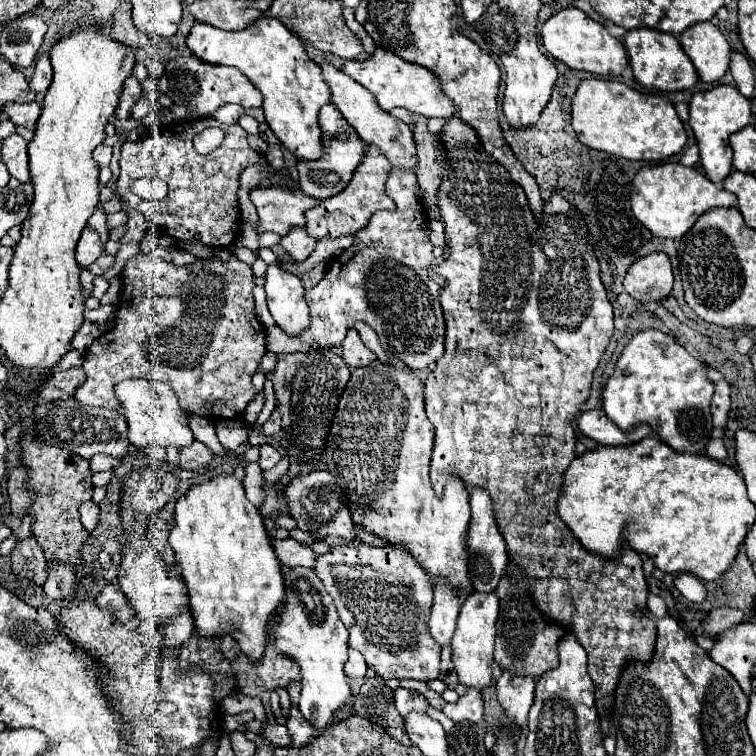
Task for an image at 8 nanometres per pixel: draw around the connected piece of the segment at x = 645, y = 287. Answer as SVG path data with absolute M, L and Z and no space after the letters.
M651 253L637 259L629 267L623 279L623 287L639 303L663 301L671 295L673 289L673 271L669 257L665 253Z

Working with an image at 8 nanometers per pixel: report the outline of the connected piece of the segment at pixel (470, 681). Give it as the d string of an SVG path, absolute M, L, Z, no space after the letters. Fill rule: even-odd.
M473 591L467 595L467 599L461 607L461 613L457 619L457 629L451 639L451 649L453 649L453 663L455 663L455 671L459 675L459 681L465 683L467 687L485 689L491 683L497 615L499 615L499 599L495 593Z

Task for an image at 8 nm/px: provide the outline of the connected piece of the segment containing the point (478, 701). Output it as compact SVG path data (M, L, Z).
M467 689L463 697L459 697L457 703L447 703L443 707L443 713L453 719L455 723L459 721L481 721L483 719L483 695L477 689Z

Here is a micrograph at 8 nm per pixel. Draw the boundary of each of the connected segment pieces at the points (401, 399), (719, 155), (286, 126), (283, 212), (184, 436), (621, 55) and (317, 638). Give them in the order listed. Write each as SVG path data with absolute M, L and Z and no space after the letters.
M375 361L369 367L359 367L351 371L351 379L339 399L337 405L337 413L333 417L333 427L327 439L327 447L323 453L323 461L327 463L329 473L337 479L337 483L341 485L341 489L345 491L345 495L349 497L349 507L351 507L351 515L353 521L357 525L361 525L365 531L371 531L379 537L383 537L389 543L405 543L405 549L411 551L411 555L421 563L421 567L425 567L425 571L437 579L437 577L445 577L455 589L459 589L461 593L469 593L471 589L471 581L467 575L467 551L465 551L465 543L467 543L467 531L469 531L469 519L471 519L471 511L469 511L469 493L457 485L447 485L443 495L437 497L437 493L433 491L433 485L429 481L429 459L431 459L431 447L433 447L433 425L429 423L429 419L425 417L425 405L423 405L423 383L421 379L411 371L411 369L401 369L389 363L381 363Z
M717 85L709 91L699 91L689 103L689 125L697 137L701 165L713 183L723 181L733 169L733 149L729 147L729 135L751 123L751 103L731 85Z
M265 17L249 23L241 31L221 31L207 23L195 23L187 35L187 45L199 59L213 65L233 65L255 83L263 93L267 125L297 159L321 157L323 147L317 115L331 101L331 91L323 81L319 65L309 59L301 39L295 39L287 27L281 27L277 19Z
M279 187L255 188L250 199L259 213L259 231L287 235L293 225L305 225L303 211L319 205L317 199Z
M125 379L117 383L115 395L121 403L121 411L127 419L129 427L129 441L135 447L147 447L147 445L175 445L185 447L193 443L193 433L187 425L187 417L181 411L177 395L173 395L173 389L167 383L161 381L145 381L145 379Z
M575 7L557 11L547 23L543 23L541 41L549 55L563 61L567 67L577 71L589 71L599 77L619 77L629 63L625 47L601 23L593 21Z
M293 567L285 579L283 609L275 611L279 625L275 627L275 645L281 653L293 657L301 667L299 709L303 717L317 729L327 729L339 707L351 703L349 679L343 671L347 661L347 627L341 623L333 599L325 591L313 569Z

